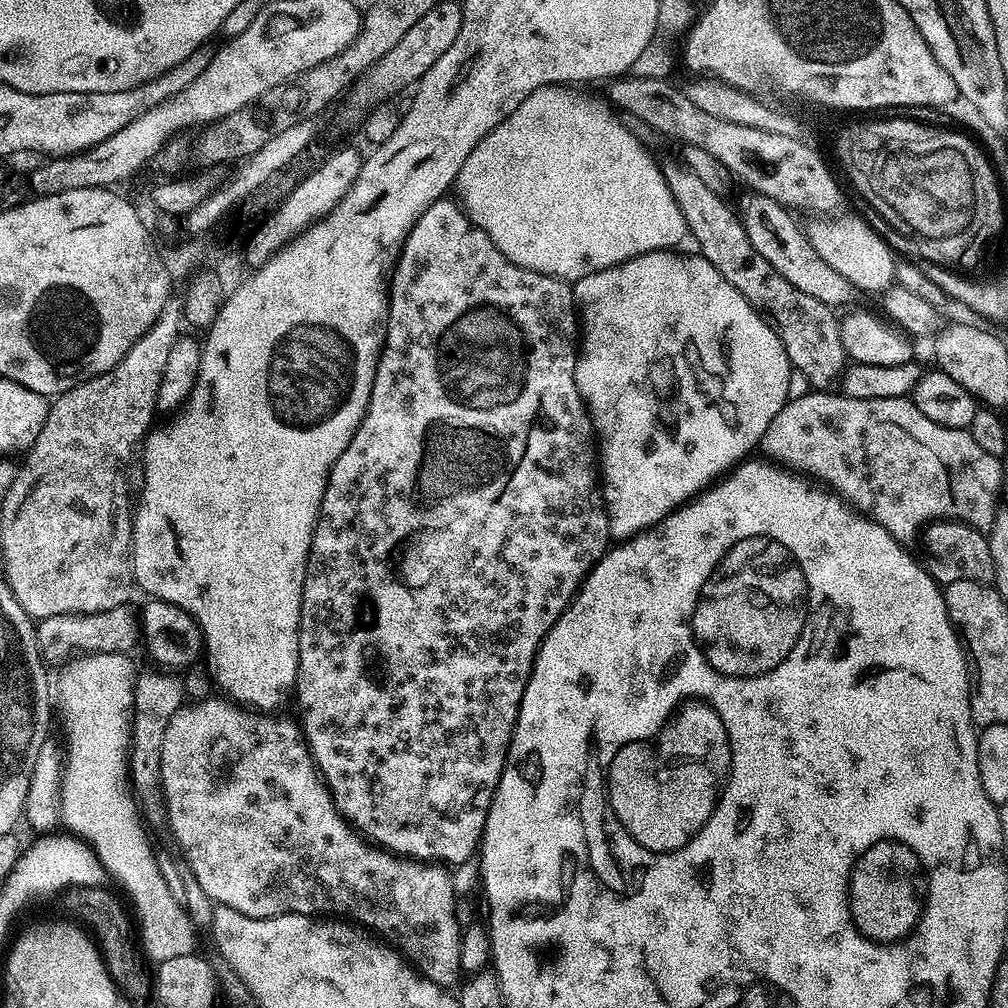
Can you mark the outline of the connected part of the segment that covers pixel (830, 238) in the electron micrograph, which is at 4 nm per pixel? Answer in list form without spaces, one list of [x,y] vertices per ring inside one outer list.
[[[848,216],[845,220],[836,218],[816,218],[812,225],[807,225],[808,240],[822,254],[829,266],[834,266],[846,282],[850,282],[861,293],[883,293],[885,288],[892,287],[896,279],[897,257],[892,257],[888,244],[867,224],[856,216]]]

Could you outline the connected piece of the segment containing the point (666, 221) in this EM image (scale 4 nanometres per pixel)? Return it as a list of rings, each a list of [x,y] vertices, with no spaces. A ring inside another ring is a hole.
[[[551,84],[534,90],[534,94],[525,98],[522,106],[514,110],[514,114],[510,114],[501,124],[494,126],[494,130],[490,130],[490,134],[486,134],[486,138],[482,138],[478,146],[474,146],[474,150],[470,150],[470,158],[462,162],[462,170],[456,179],[454,192],[460,195],[458,203],[468,219],[488,235],[490,242],[494,242],[494,246],[498,246],[498,250],[502,250],[502,254],[506,254],[510,262],[526,270],[534,270],[538,274],[575,282],[586,278],[586,274],[594,274],[598,270],[618,266],[630,258],[647,252],[675,249],[679,245],[676,243],[682,238],[685,239],[686,229],[682,210],[678,210],[678,202],[674,202],[674,194],[670,194],[670,186],[666,182],[661,165],[659,163],[656,165],[655,158],[647,150],[649,149],[644,142],[622,126],[617,113],[607,99],[599,100],[596,96],[587,96],[584,90],[576,86]]]

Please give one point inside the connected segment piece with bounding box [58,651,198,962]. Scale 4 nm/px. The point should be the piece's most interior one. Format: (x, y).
(96, 801)

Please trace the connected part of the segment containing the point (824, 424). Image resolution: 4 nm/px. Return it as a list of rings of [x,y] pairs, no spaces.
[[[832,390],[805,391],[802,398],[789,400],[778,410],[759,447],[762,452],[764,448],[763,455],[769,461],[801,477],[813,476],[816,479],[813,481],[827,486],[855,511],[869,517],[901,542],[909,542],[915,536],[917,539],[925,526],[941,520],[958,520],[987,534],[990,526],[994,526],[994,514],[1001,503],[1000,483],[1004,480],[1001,457],[986,454],[974,442],[971,431],[930,422],[908,396],[850,398],[843,394],[835,396]]]

